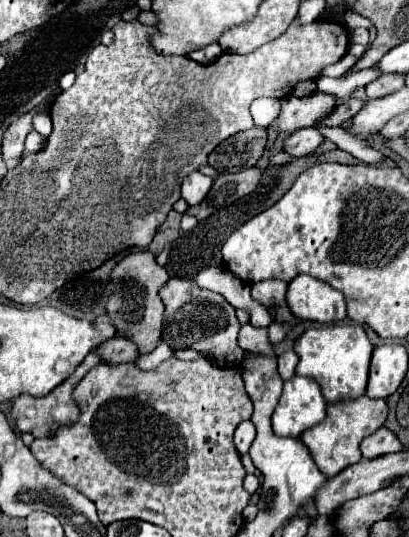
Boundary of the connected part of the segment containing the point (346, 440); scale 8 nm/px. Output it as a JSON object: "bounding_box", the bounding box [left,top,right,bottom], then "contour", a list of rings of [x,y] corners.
{"bounding_box":[301,395,387,477],"contour":[[[363,395],[357,401],[339,401],[339,403],[327,405],[325,421],[321,421],[321,425],[307,429],[301,435],[301,441],[307,445],[319,471],[325,477],[333,477],[333,475],[341,473],[345,467],[361,461],[359,443],[367,435],[371,435],[379,427],[383,427],[385,419],[387,419],[387,403],[383,399],[369,399],[367,395]]]}

